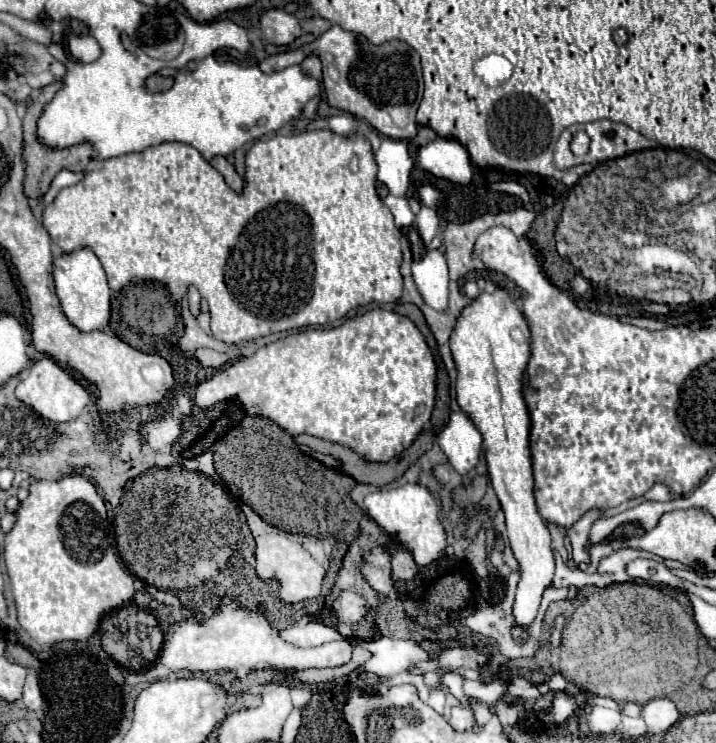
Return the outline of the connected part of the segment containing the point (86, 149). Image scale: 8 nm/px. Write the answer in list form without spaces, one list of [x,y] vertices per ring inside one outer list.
[[[56,80],[54,84],[42,88],[34,100],[28,102],[28,110],[26,110],[26,116],[24,116],[24,160],[26,160],[26,182],[24,182],[24,192],[28,198],[40,198],[52,178],[62,170],[62,168],[68,168],[72,172],[84,172],[88,162],[92,160],[92,144],[90,142],[82,142],[82,144],[76,144],[76,146],[70,146],[70,148],[50,148],[50,146],[44,146],[38,138],[36,138],[36,122],[40,118],[40,114],[44,112],[44,106],[54,98],[56,90],[60,90],[60,80]]]

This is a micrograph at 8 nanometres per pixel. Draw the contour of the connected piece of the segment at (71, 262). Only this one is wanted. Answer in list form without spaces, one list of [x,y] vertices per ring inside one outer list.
[[[88,246],[80,250],[72,250],[72,254],[56,252],[54,256],[54,282],[56,282],[56,294],[62,304],[62,312],[68,316],[68,320],[78,326],[82,332],[90,332],[96,328],[106,328],[110,320],[110,286],[104,274],[104,268],[100,260],[96,258],[94,250],[88,250]]]

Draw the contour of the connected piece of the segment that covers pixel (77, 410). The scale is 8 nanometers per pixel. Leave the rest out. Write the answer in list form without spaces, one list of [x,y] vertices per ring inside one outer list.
[[[48,356],[38,360],[22,376],[22,380],[16,386],[16,398],[22,400],[24,404],[32,406],[38,414],[42,414],[44,418],[48,418],[52,422],[68,422],[68,420],[78,418],[78,414],[82,414],[86,404],[92,400],[90,390],[86,386],[82,386],[66,368],[58,366],[58,362]]]

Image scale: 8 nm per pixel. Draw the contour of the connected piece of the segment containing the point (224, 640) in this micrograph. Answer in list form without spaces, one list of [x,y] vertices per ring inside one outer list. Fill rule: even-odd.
[[[222,598],[220,612],[216,612],[208,622],[180,622],[174,624],[162,642],[162,650],[156,658],[158,664],[170,670],[192,670],[192,672],[227,672],[234,671],[238,677],[260,670],[306,670],[322,666],[342,666],[350,660],[352,644],[348,640],[328,642],[318,648],[298,650],[286,644],[276,630],[266,622],[262,612],[244,612],[236,606],[232,598]]]

